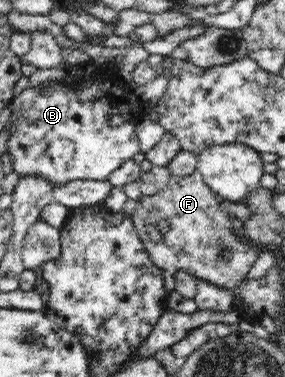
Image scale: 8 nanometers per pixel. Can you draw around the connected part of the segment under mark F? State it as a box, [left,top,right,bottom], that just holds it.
[130,170,259,293]

